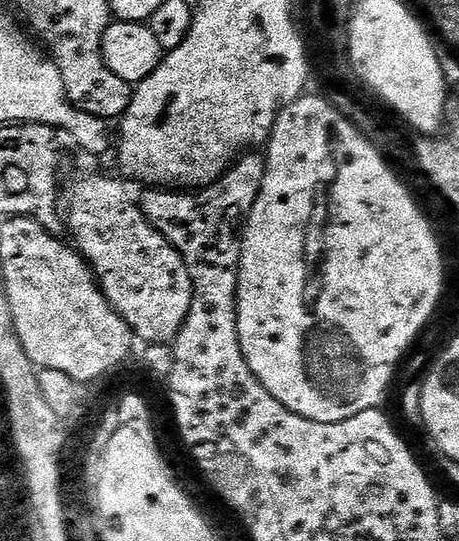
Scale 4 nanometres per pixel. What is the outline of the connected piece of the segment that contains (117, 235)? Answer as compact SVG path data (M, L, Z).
M83 174L71 187L65 190L65 226L71 229L73 245L88 264L95 274L95 279L99 282L99 287L103 289L103 295L109 300L109 304L119 313L121 320L125 320L125 324L130 328L132 335L136 339L139 338L143 344L148 343L174 343L175 337L179 334L179 330L185 324L185 320L189 316L189 308L193 300L193 284L189 280L189 268L185 268L185 260L181 260L181 256L177 252L177 248L173 248L173 244L169 244L169 240L161 232L157 232L157 228L153 228L153 224L149 224L149 220L143 214L142 205L138 201L131 199L131 194L122 186L124 183L118 177L110 178L107 174Z

